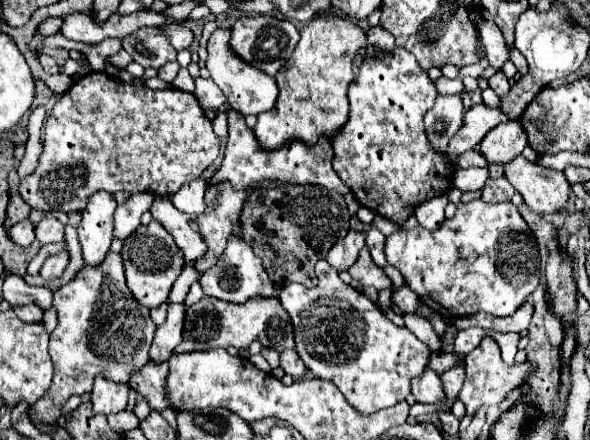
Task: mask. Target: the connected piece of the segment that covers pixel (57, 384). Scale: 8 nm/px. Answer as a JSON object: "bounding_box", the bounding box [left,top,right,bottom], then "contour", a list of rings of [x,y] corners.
{"bounding_box":[29,251,155,423],"contour":[[[109,251],[103,263],[95,267],[83,265],[75,279],[61,285],[53,293],[53,307],[59,315],[59,323],[51,333],[49,345],[55,377],[49,391],[29,409],[33,423],[57,421],[61,415],[61,405],[71,395],[83,395],[91,391],[93,379],[97,375],[127,383],[129,373],[147,363],[155,333],[155,323],[149,317],[149,309],[137,305],[133,293],[129,293],[121,255],[113,251]]]}

